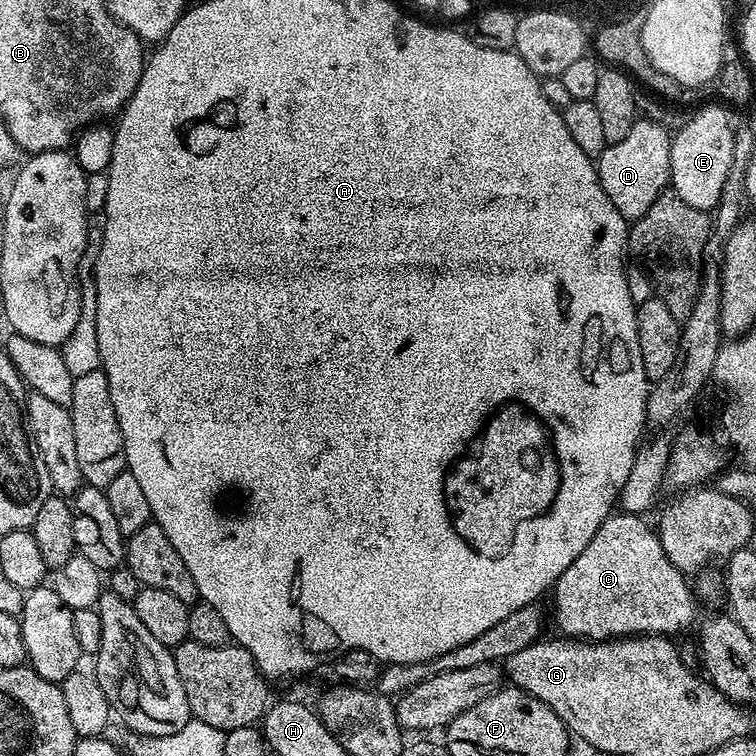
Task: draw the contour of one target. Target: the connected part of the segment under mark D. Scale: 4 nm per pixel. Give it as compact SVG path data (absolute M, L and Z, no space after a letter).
M637 119L636 125L622 138L604 149L596 164L596 173L600 175L600 185L606 190L606 196L622 214L624 219L634 222L654 206L659 196L665 195L672 178L670 150L672 136L656 120Z

